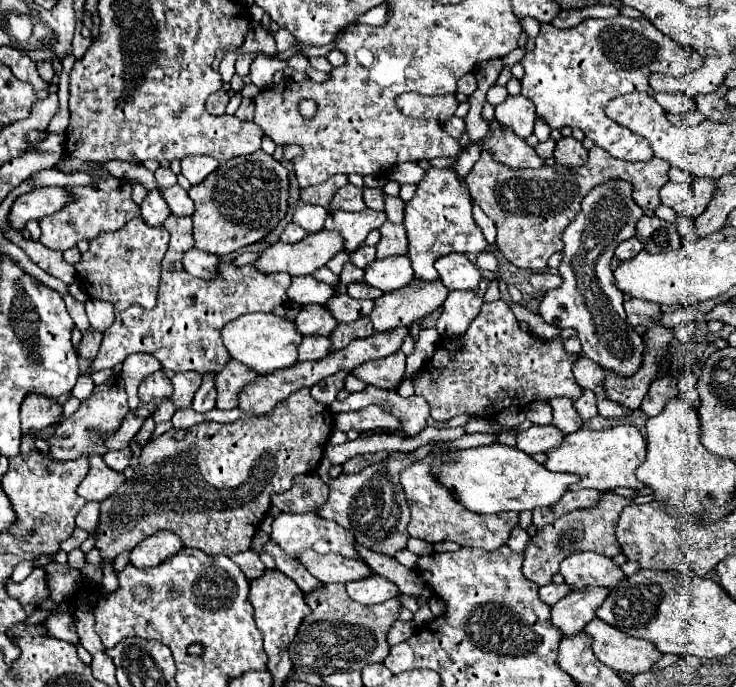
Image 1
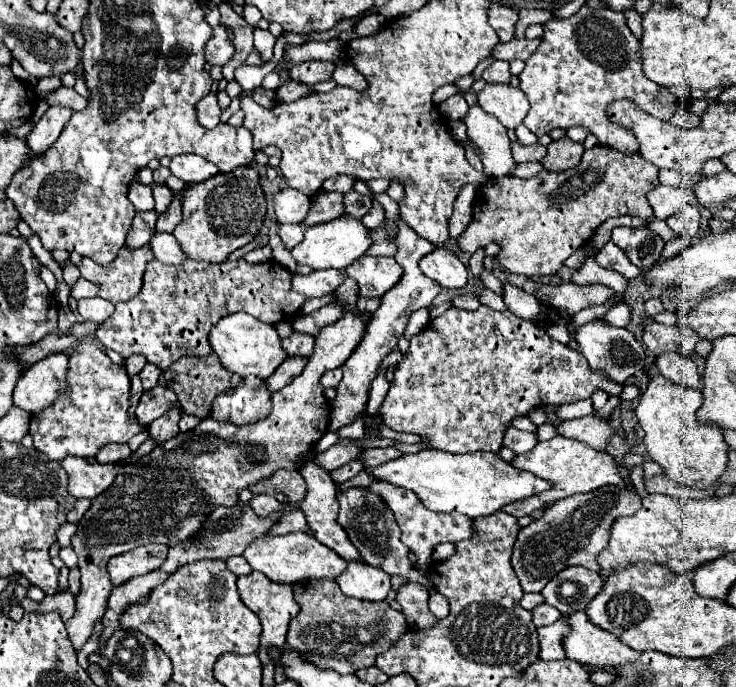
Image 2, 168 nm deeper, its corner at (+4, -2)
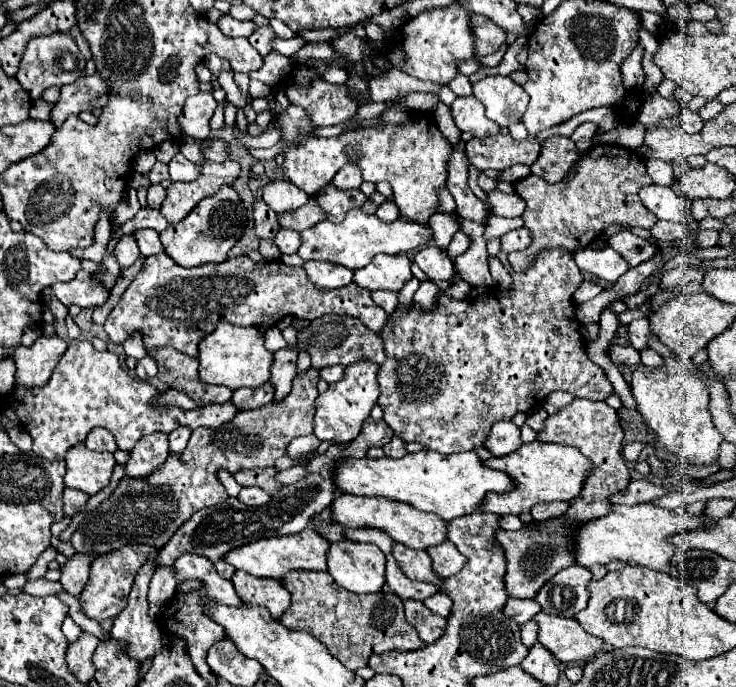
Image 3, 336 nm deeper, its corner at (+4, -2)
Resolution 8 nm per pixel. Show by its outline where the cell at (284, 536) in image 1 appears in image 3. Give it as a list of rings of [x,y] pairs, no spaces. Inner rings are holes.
[[[252,486],[252,488],[242,488],[242,492],[238,494],[238,500],[248,506],[262,506],[270,500],[270,494],[266,494],[262,488]]]

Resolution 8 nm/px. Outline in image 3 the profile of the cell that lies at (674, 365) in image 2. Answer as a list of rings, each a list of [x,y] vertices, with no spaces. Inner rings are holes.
[[[648,348],[648,350],[642,350],[640,354],[642,354],[642,364],[644,366],[650,366],[650,368],[662,368],[664,366],[664,358],[658,352]]]

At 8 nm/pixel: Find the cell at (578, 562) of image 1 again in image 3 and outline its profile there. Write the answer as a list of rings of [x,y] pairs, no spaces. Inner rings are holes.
[[[570,566],[560,570],[552,580],[548,580],[536,600],[540,602],[542,610],[552,616],[574,618],[582,608],[586,608],[590,592],[588,584],[592,580],[592,572],[584,566]]]

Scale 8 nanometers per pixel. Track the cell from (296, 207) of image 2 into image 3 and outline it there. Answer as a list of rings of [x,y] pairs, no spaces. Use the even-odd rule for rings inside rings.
[[[272,180],[264,186],[264,202],[278,214],[300,208],[308,202],[308,194],[286,180]]]

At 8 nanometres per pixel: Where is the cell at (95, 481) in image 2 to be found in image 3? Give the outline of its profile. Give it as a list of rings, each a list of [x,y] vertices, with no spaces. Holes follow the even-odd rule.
[[[86,446],[70,448],[66,454],[64,484],[68,488],[94,496],[110,484],[114,464],[116,464],[116,460],[108,452],[104,452],[104,454],[92,452]]]

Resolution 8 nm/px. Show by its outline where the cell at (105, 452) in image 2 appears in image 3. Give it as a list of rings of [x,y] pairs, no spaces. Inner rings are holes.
[[[98,428],[92,434],[88,434],[86,446],[90,450],[94,450],[94,452],[110,452],[110,454],[114,454],[118,450],[114,436],[108,430],[104,430],[104,428]]]

